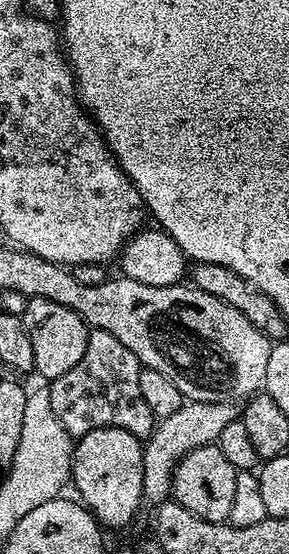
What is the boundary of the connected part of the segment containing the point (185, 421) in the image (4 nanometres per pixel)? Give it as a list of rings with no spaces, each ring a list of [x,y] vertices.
[[[187,401],[177,412],[159,421],[144,444],[144,469],[142,470],[144,500],[159,502],[169,499],[172,490],[172,474],[177,464],[180,463],[180,459],[190,450],[215,443],[216,439],[221,436],[223,427],[236,420],[239,413],[239,407],[231,401],[226,403]]]

